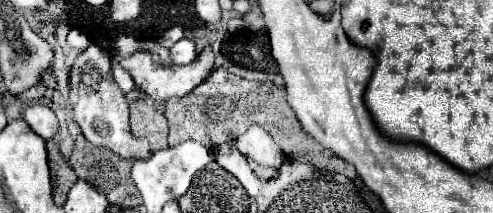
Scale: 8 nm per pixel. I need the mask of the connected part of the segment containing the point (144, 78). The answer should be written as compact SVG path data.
M206 49L198 55L198 59L194 63L190 63L188 67L172 67L172 69L166 69L162 67L160 63L156 63L156 57L147 51L139 51L134 53L132 57L124 59L122 61L122 67L130 71L132 79L134 79L135 88L148 93L152 99L158 99L158 101L168 101L172 97L184 97L188 95L198 83L202 83L210 71L212 71L212 51Z

